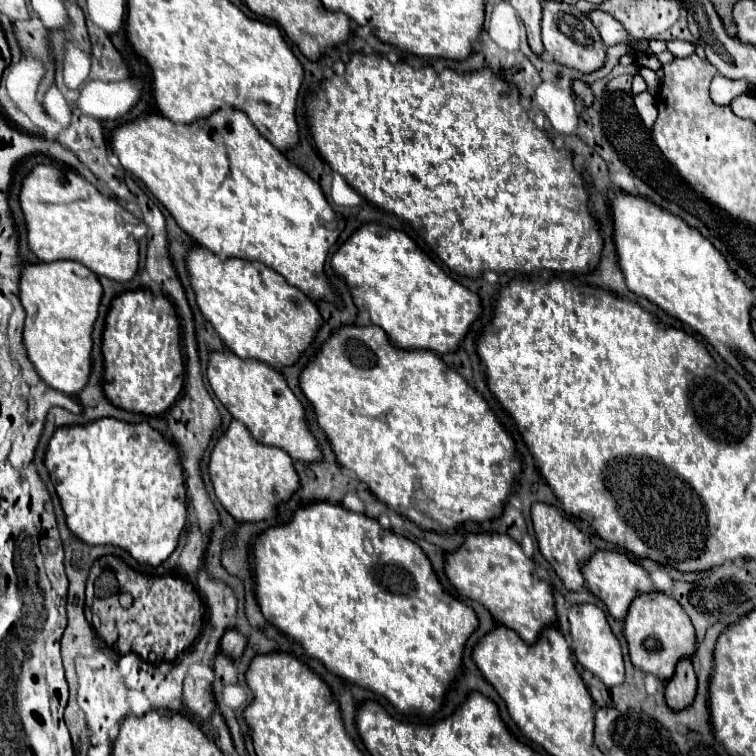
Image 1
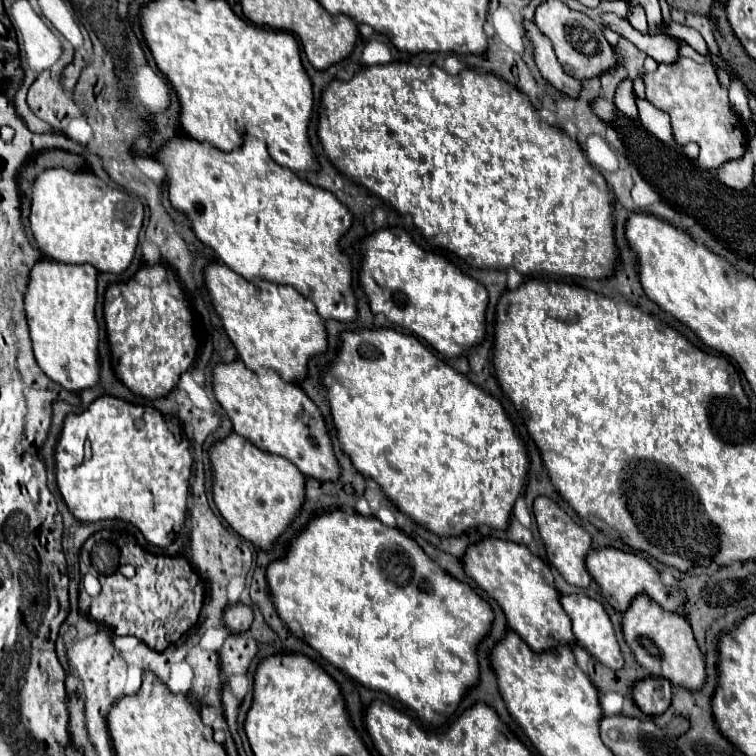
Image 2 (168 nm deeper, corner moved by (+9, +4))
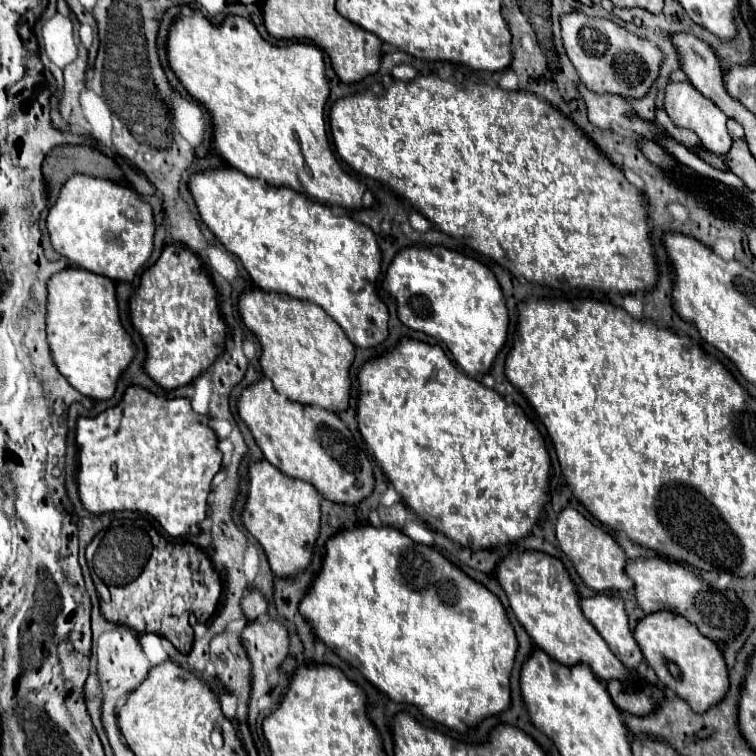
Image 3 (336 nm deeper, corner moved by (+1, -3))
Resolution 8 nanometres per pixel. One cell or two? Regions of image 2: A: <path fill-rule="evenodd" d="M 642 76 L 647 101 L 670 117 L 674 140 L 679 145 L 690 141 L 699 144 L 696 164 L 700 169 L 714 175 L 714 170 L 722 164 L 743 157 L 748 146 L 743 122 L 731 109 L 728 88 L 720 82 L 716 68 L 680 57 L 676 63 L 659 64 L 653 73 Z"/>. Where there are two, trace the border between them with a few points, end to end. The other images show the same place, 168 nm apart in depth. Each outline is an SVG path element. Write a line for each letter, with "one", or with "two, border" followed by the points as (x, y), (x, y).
A: one

